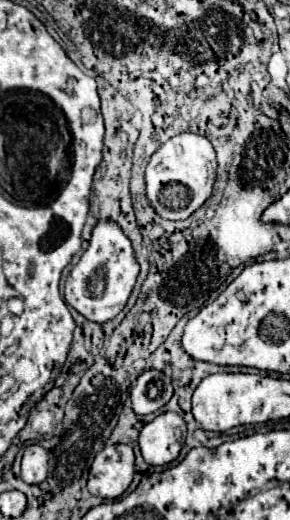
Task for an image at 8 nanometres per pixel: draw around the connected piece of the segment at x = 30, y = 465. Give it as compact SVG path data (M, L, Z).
M32 444L22 456L22 480L26 484L40 484L48 476L48 452L40 444Z

